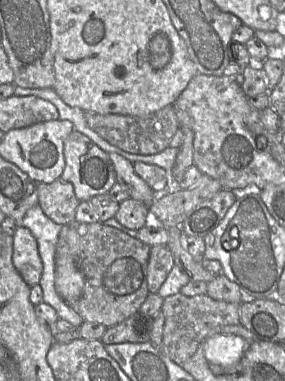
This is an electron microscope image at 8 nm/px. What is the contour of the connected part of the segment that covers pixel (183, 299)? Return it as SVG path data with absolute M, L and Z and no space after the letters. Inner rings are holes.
M178 293L167 296L164 298L162 313L164 325L161 349L178 365L187 361L196 352L212 329L240 323L239 304L216 300L207 294L190 297Z

